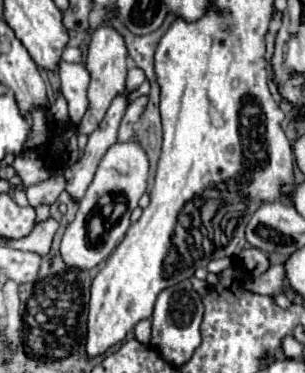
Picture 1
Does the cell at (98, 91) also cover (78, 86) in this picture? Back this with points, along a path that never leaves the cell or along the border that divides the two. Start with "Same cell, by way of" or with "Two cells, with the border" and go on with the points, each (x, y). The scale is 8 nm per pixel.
Two cells, with the border (77, 126), (82, 122), (82, 117), (90, 108), (90, 102), (88, 99), (88, 87), (90, 84), (91, 77), (85, 65)

